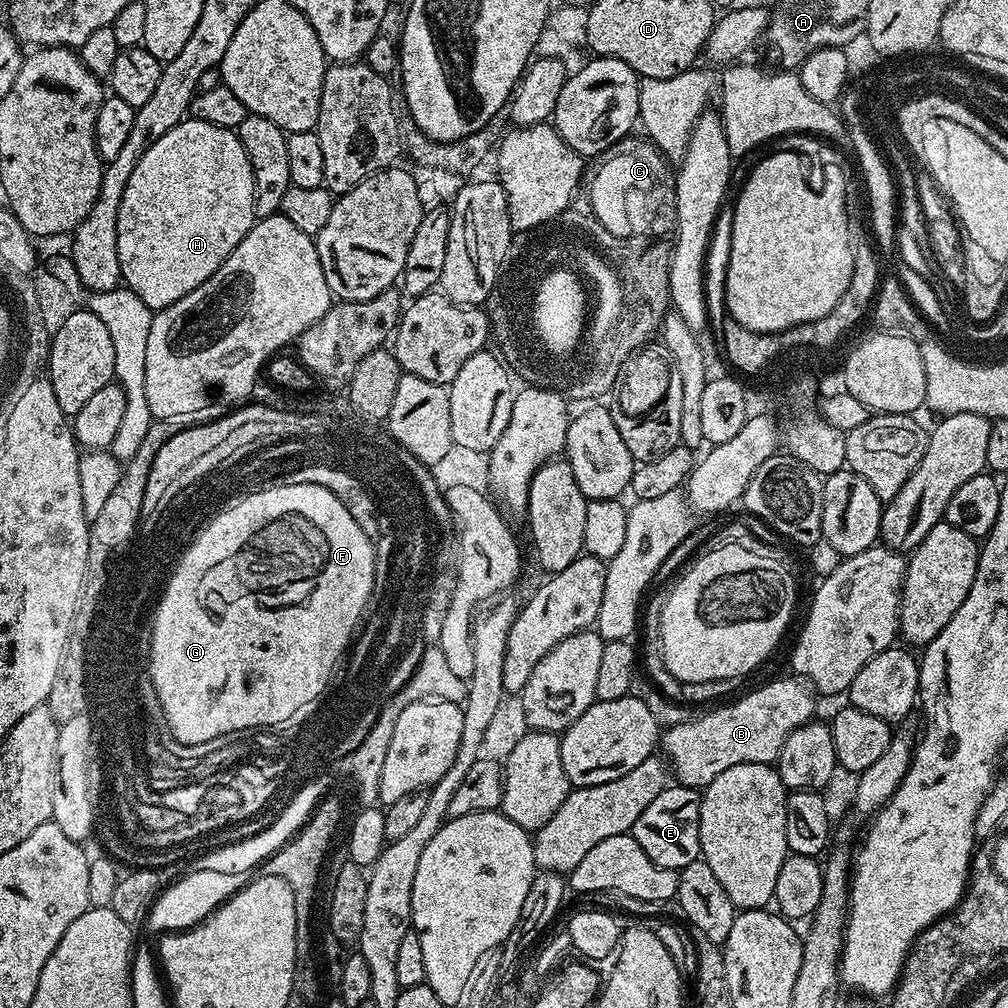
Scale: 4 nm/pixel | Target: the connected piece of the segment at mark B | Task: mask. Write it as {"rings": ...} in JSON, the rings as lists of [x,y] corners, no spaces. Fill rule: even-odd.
{"rings":[[[791,678],[792,680],[772,680],[769,684],[764,684],[761,688],[756,688],[753,692],[748,692],[745,696],[737,695],[735,699],[731,702],[721,703],[719,706],[713,707],[711,710],[713,712],[708,712],[705,716],[700,716],[697,720],[688,720],[685,724],[676,724],[672,729],[669,730],[668,733],[663,733],[662,736],[662,752],[664,748],[663,755],[665,757],[672,756],[672,764],[670,760],[670,772],[673,777],[676,776],[681,785],[686,788],[695,788],[697,790],[703,790],[708,787],[708,784],[714,779],[718,778],[718,774],[722,774],[722,770],[730,770],[730,766],[738,766],[739,764],[771,764],[775,765],[780,758],[780,751],[782,750],[782,746],[786,742],[786,738],[790,735],[794,730],[798,730],[798,726],[802,726],[803,724],[809,723],[813,719],[812,716],[816,712],[816,700],[817,697],[814,695],[813,689],[809,687],[805,681],[799,678]]]}

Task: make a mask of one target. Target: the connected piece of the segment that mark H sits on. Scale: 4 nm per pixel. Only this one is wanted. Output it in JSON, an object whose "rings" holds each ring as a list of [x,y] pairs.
{"rings":[[[191,118],[181,120],[178,126],[166,130],[166,134],[162,134],[162,138],[158,138],[148,146],[142,154],[138,166],[134,166],[134,174],[130,174],[130,182],[126,182],[126,190],[122,194],[122,206],[118,206],[118,262],[123,283],[131,292],[138,294],[138,298],[142,298],[142,302],[146,302],[148,308],[153,310],[169,308],[171,304],[178,302],[186,294],[190,294],[190,290],[202,286],[202,282],[206,282],[206,278],[213,276],[218,270],[218,266],[222,266],[222,262],[232,253],[234,246],[238,246],[238,242],[242,242],[242,238],[246,238],[246,234],[257,219],[254,210],[255,201],[254,174],[250,166],[250,158],[242,146],[239,135],[233,129],[214,126],[210,122]]]}

